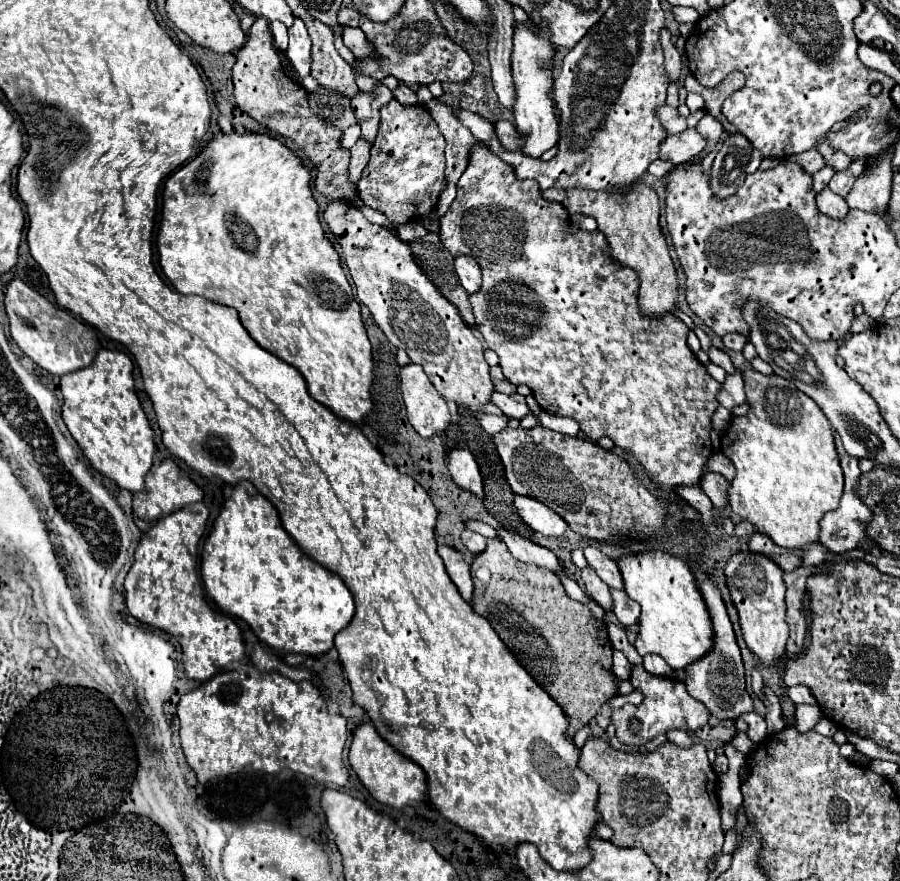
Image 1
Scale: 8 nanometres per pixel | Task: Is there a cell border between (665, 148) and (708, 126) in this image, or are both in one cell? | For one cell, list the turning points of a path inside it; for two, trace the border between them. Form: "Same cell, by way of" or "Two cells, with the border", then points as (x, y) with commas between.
Two cells, with the border (690, 163), (696, 155), (704, 151), (707, 145), (706, 138), (700, 135), (700, 132), (695, 128)

